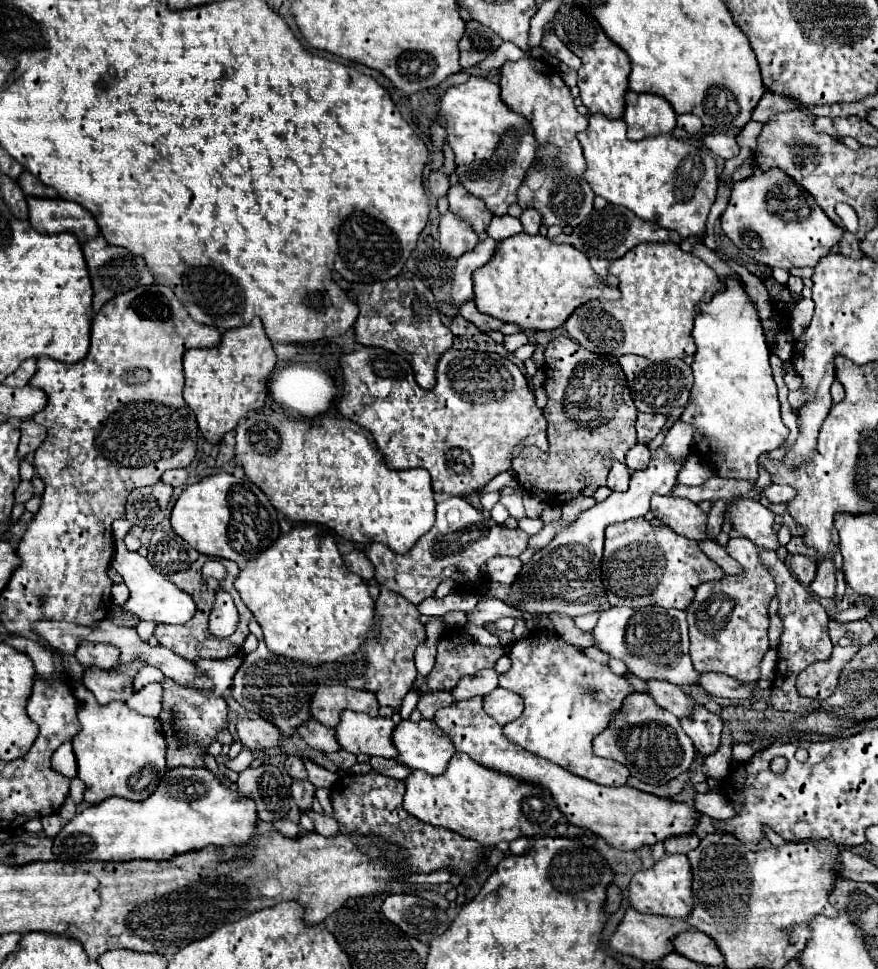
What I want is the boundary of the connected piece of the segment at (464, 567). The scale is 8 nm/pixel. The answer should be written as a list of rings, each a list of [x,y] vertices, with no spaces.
[[[451,497],[443,503],[437,503],[437,521],[433,529],[423,535],[411,551],[399,555],[393,553],[383,543],[373,543],[363,549],[363,553],[375,565],[375,579],[379,585],[389,587],[389,591],[405,597],[409,603],[419,605],[423,599],[431,597],[441,581],[453,579],[455,591],[475,593],[479,587],[489,583],[489,575],[485,571],[485,563],[493,557],[513,555],[519,557],[527,549],[529,535],[521,529],[509,529],[497,521],[493,525],[483,513],[471,507],[461,497]]]

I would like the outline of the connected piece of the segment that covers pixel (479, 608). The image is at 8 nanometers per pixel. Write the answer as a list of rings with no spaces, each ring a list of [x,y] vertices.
[[[481,597],[479,603],[475,605],[475,609],[467,613],[467,619],[471,623],[483,627],[485,623],[497,621],[501,617],[519,617],[519,615],[521,615],[521,611],[515,609],[515,607],[509,607],[501,599],[485,599],[485,597]]]

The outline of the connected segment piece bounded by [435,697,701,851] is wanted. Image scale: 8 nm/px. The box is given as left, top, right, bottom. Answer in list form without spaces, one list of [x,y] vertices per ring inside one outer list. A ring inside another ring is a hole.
[[[473,697],[473,699],[467,699],[467,701],[459,701],[459,703],[453,703],[451,707],[445,707],[445,709],[439,709],[437,715],[435,715],[435,723],[451,737],[453,745],[457,751],[461,753],[467,753],[471,759],[475,759],[477,763],[485,765],[485,767],[491,767],[491,769],[497,769],[501,773],[507,773],[507,775],[513,775],[513,777],[519,777],[519,779],[529,779],[531,783],[537,783],[545,789],[551,791],[551,795],[555,797],[559,809],[563,811],[563,815],[577,827],[583,827],[583,829],[591,829],[593,833],[597,833],[599,837],[603,837],[609,845],[613,845],[615,849],[621,849],[621,851],[637,851],[641,847],[653,847],[655,843],[663,841],[663,839],[671,839],[673,835],[689,835],[689,831],[695,833],[695,827],[701,819],[701,813],[695,811],[695,807],[691,807],[689,803],[679,803],[679,801],[673,801],[673,799],[663,799],[663,797],[657,797],[657,795],[651,795],[651,793],[643,793],[643,791],[637,791],[637,789],[631,789],[631,787],[603,787],[603,785],[597,785],[597,783],[591,783],[587,779],[581,779],[569,771],[565,771],[563,767],[557,767],[553,763],[547,763],[545,759],[537,757],[537,755],[531,755],[527,751],[523,751],[521,747],[513,745],[505,735],[503,735],[503,729],[501,725],[497,725],[485,711],[483,711],[483,699],[481,697]]]

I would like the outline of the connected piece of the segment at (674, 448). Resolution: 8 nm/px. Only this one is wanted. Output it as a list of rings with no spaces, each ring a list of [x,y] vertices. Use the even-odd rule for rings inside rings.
[[[677,421],[677,423],[669,429],[669,433],[667,433],[665,443],[663,443],[663,449],[665,449],[673,459],[683,459],[683,457],[689,453],[693,435],[695,435],[695,427],[689,427],[687,423]]]

